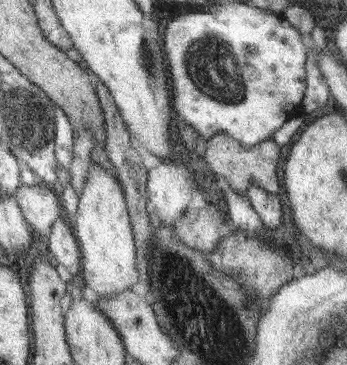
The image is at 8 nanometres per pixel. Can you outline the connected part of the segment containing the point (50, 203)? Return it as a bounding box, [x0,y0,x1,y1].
[17,183,65,237]

